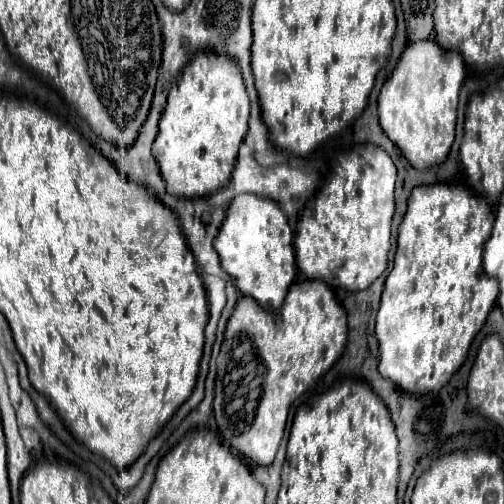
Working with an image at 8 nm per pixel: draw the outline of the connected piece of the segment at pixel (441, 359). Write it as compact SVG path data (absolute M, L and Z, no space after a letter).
M448 184L416 186L408 200L408 212L400 224L394 268L386 278L380 310L376 316L376 338L380 344L378 372L410 394L438 394L464 364L474 336L484 326L498 298L498 280L482 272L482 248L490 238L494 214L486 200L474 192Z

